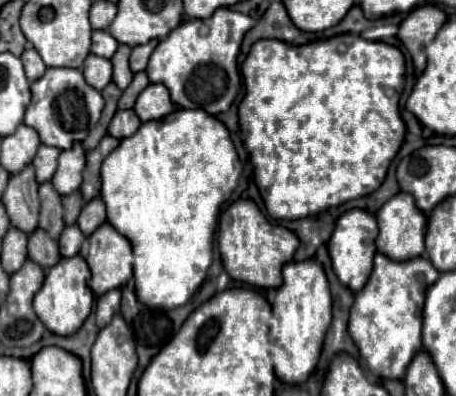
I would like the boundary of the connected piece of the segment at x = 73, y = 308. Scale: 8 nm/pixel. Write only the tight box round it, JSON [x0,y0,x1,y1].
[34,255,94,335]

